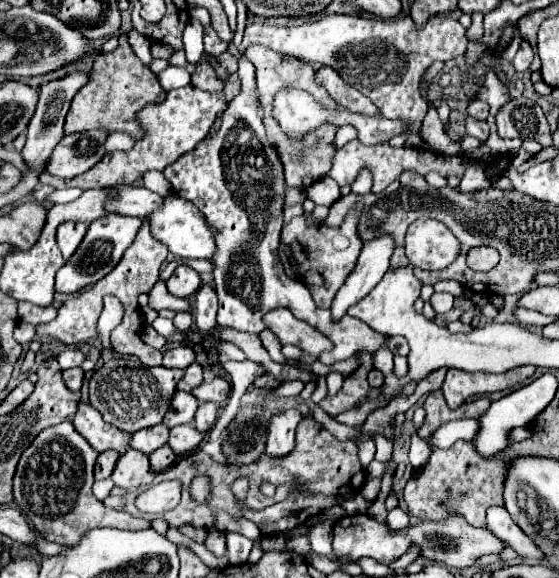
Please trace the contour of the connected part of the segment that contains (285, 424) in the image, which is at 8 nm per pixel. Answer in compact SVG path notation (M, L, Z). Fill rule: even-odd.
M294 408L272 416L272 422L268 426L268 442L266 442L268 456L284 456L294 448L296 426L300 424L302 418L304 416Z

